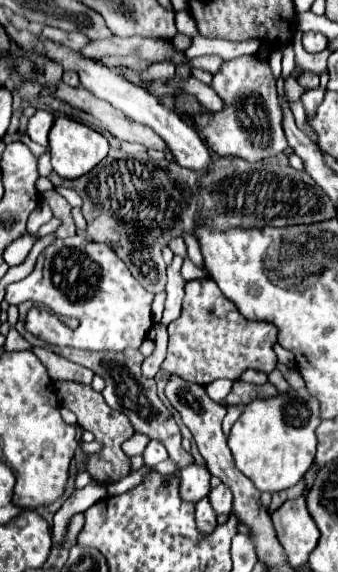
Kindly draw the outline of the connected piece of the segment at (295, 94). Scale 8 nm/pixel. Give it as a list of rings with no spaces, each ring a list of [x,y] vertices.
[[[288,79],[288,81],[284,83],[284,91],[286,91],[288,101],[300,101],[300,99],[302,99],[302,95],[308,91],[308,87],[302,87],[298,81]]]

